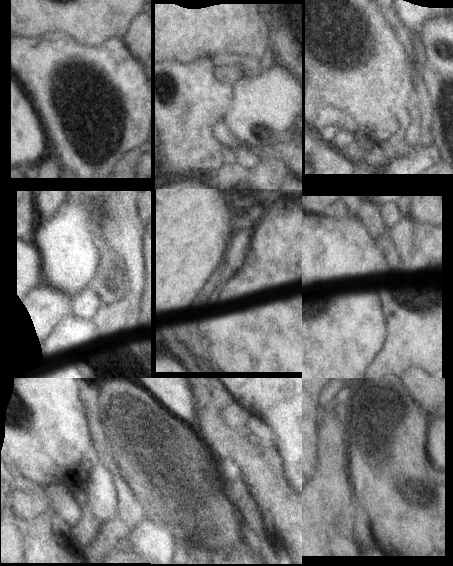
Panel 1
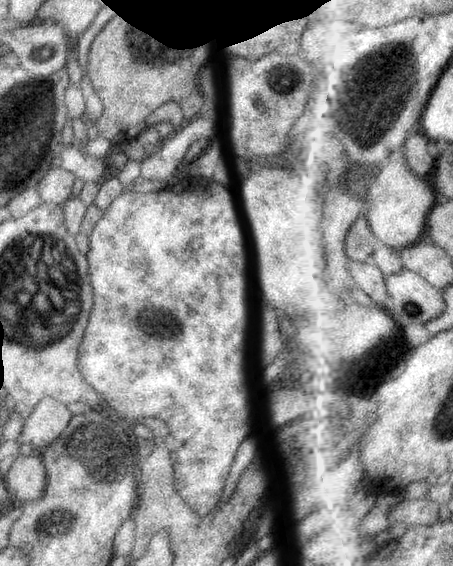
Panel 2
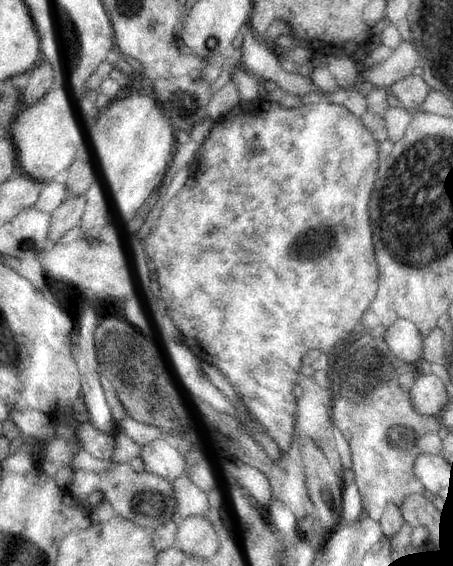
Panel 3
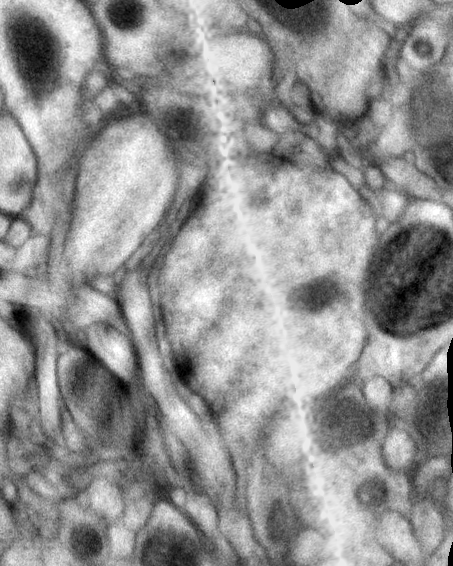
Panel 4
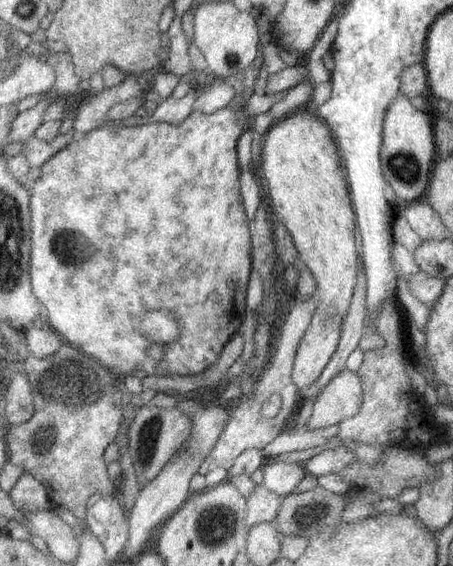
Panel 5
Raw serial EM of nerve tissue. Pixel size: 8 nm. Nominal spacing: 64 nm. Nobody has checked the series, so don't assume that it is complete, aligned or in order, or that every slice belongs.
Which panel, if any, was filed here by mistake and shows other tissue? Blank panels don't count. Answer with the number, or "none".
none

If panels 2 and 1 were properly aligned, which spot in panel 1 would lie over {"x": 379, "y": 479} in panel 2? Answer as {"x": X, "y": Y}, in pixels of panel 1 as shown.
{"x": 69, "y": 468}

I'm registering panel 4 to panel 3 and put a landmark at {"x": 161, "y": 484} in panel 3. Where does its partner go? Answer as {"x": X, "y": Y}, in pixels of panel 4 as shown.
{"x": 97, "y": 530}

